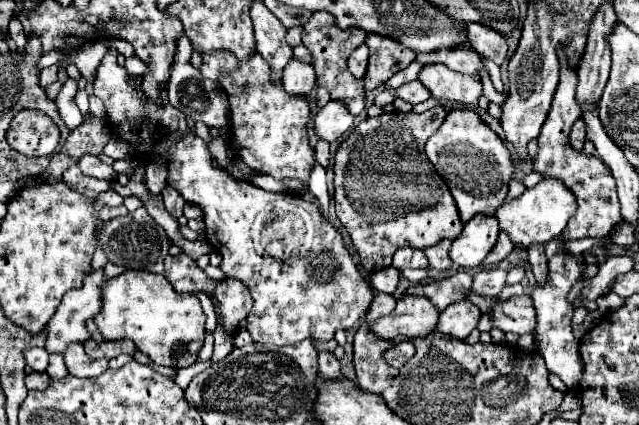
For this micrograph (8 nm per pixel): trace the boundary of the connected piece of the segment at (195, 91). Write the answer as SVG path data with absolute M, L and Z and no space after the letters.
M183 34L179 38L177 56L175 56L175 62L173 62L171 78L167 82L167 100L171 100L171 106L175 106L177 110L183 110L183 114L187 118L201 120L207 126L215 126L215 128L221 128L223 132L227 132L227 128L229 128L229 100L227 100L227 94L217 82L203 78L201 72L191 66L191 62L189 62L191 52L193 52L191 42Z

